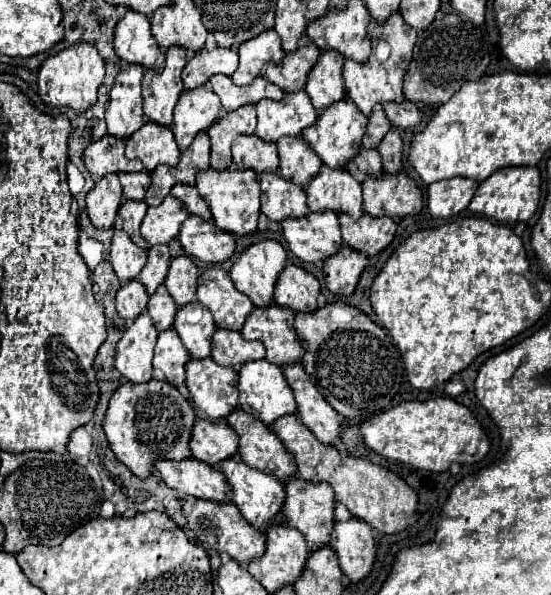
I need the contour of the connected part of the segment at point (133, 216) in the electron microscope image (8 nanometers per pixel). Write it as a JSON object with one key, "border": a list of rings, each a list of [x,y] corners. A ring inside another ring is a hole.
{"border":[[[123,202],[121,204],[121,210],[119,210],[119,216],[123,220],[123,230],[143,250],[149,248],[149,244],[141,238],[141,232],[139,232],[139,226],[141,226],[141,220],[145,216],[145,210],[147,210],[147,204],[145,202]]]}

